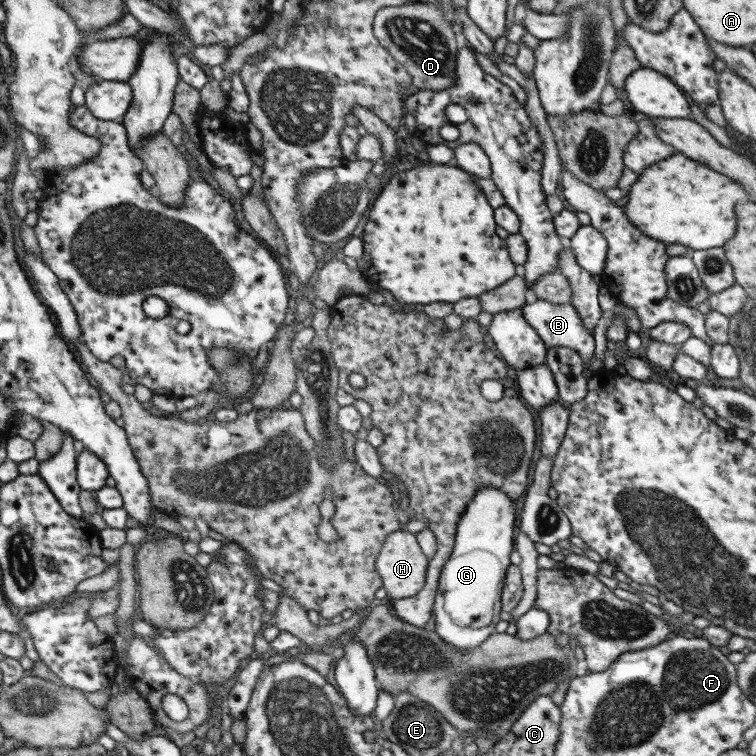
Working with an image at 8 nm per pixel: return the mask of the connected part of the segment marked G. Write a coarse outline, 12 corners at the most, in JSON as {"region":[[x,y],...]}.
{"region":[[479,487],[456,526],[434,631],[457,650],[494,633],[515,501]]}

